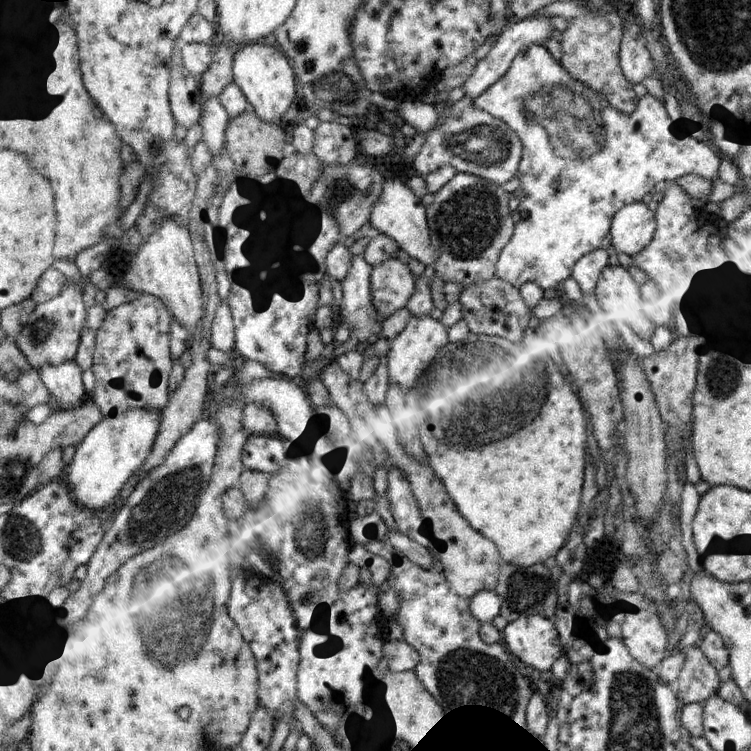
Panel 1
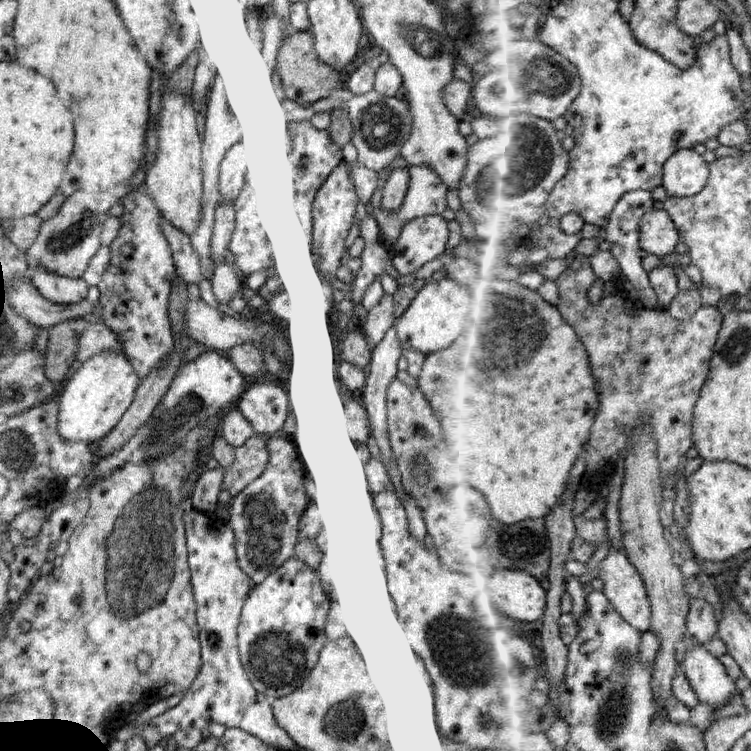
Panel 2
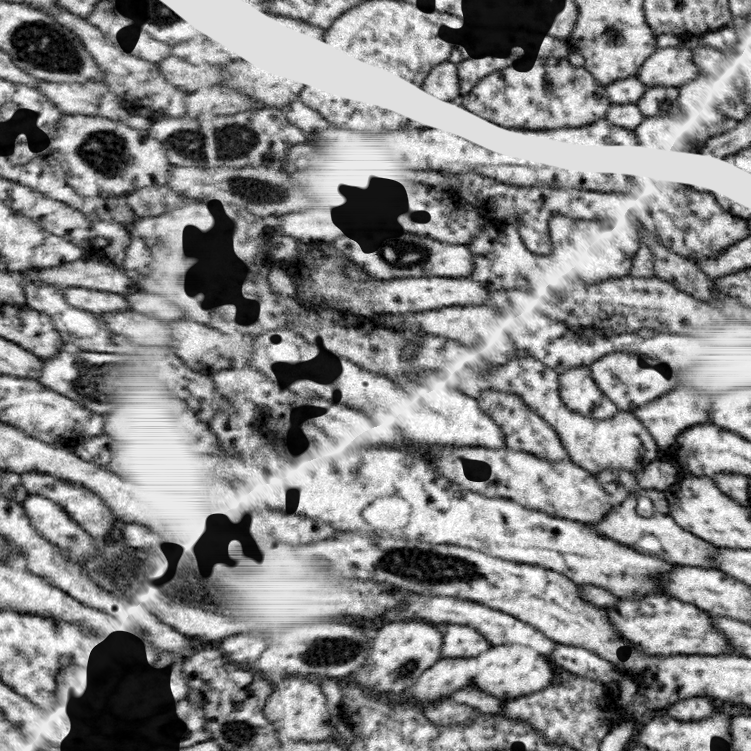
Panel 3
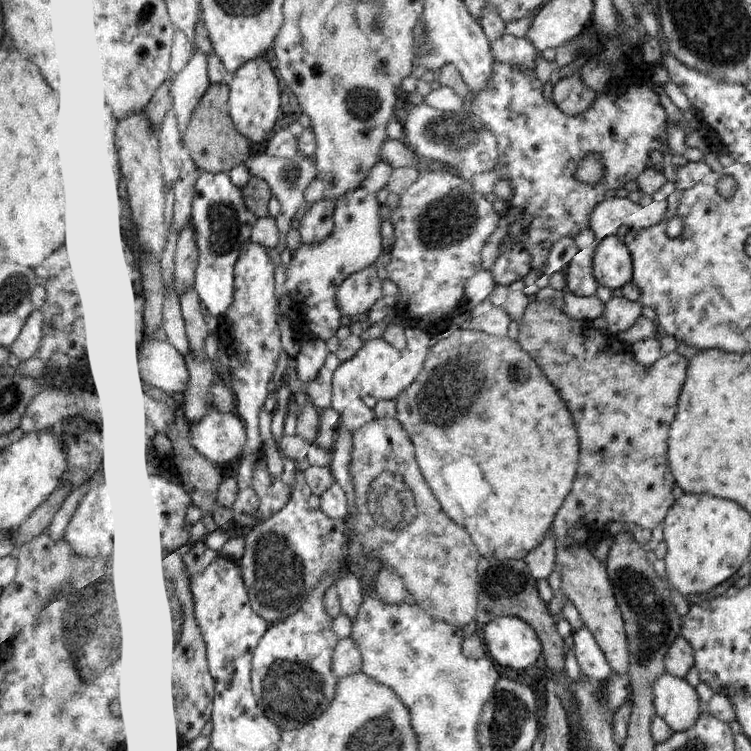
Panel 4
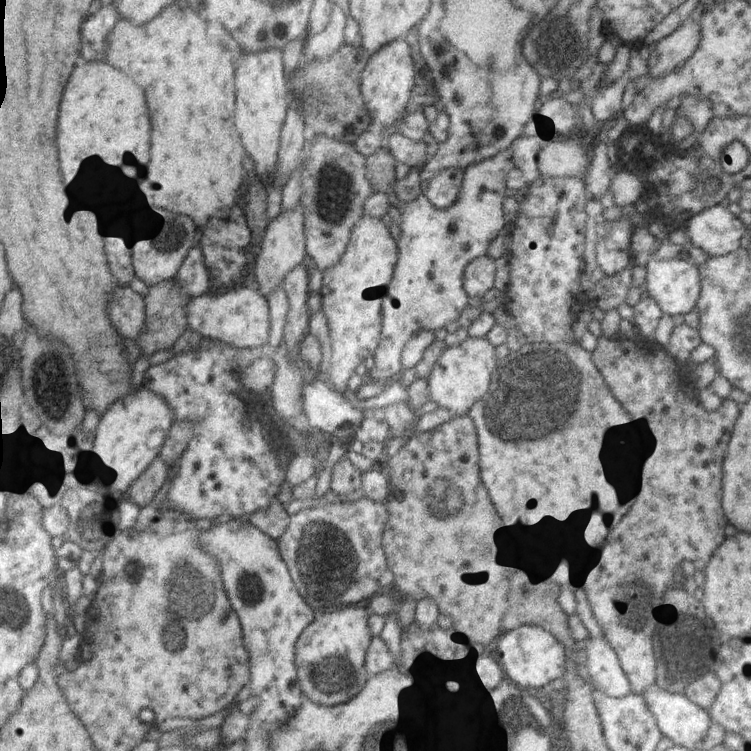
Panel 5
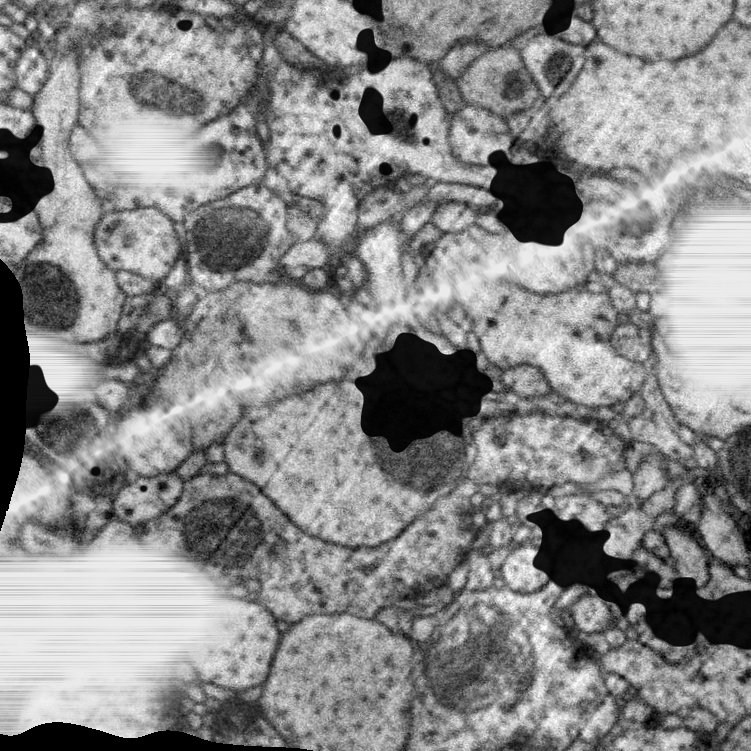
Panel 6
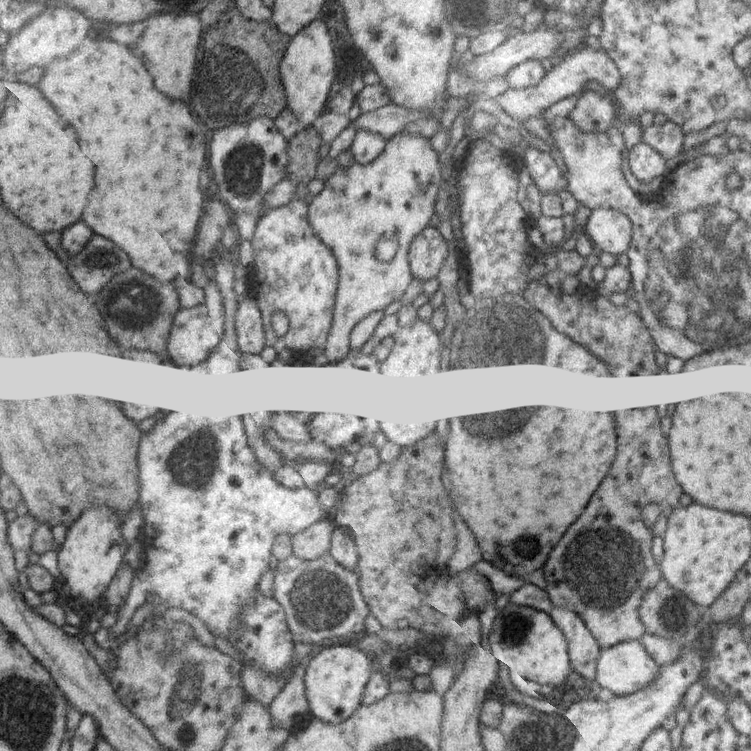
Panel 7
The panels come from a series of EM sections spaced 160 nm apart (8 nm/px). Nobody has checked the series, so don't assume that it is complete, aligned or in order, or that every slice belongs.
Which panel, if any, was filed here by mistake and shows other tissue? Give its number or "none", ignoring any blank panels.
3

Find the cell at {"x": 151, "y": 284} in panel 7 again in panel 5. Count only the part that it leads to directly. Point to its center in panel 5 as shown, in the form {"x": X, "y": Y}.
{"x": 166, "y": 321}

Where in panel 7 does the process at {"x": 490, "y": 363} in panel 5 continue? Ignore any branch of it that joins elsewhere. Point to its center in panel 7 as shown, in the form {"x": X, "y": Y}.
{"x": 413, "y": 368}

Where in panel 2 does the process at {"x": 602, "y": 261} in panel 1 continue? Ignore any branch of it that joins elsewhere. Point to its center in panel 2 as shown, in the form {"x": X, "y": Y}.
{"x": 623, "y": 233}

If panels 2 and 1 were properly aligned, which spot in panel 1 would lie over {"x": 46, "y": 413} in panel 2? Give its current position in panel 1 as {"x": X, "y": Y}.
{"x": 46, "y": 498}

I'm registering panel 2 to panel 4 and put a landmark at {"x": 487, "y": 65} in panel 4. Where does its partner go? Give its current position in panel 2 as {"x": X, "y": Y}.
{"x": 566, "y": 4}

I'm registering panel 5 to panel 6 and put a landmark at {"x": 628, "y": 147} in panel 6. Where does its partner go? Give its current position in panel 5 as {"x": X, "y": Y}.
{"x": 241, "y": 166}

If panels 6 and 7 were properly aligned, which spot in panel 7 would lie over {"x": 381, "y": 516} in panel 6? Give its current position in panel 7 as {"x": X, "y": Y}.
{"x": 570, "y": 420}

